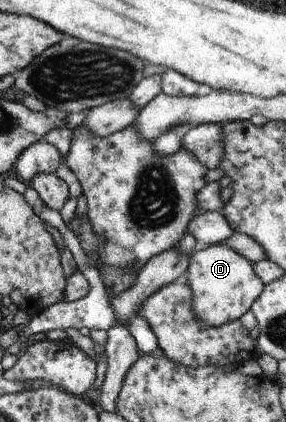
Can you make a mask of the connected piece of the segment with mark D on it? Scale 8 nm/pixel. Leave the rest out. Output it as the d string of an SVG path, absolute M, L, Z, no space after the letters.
M224 243L210 245L191 256L186 282L193 290L193 314L205 326L223 326L241 318L261 296L265 285L255 274L253 263Z

